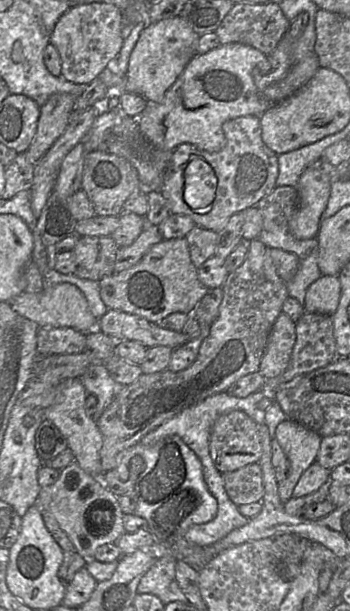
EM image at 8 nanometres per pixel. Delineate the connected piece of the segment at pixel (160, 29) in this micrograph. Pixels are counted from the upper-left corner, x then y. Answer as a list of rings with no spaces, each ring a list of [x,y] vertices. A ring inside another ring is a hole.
[[[180,16],[147,25],[133,48],[125,74],[125,91],[144,97],[149,103],[160,103],[167,90],[197,54],[198,37]]]

